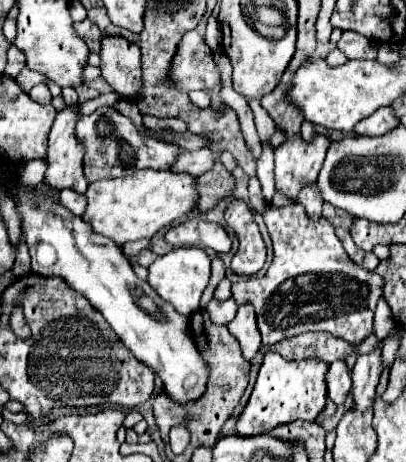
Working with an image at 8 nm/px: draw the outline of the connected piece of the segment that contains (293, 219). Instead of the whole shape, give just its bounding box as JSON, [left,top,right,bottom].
[231,177,383,347]

